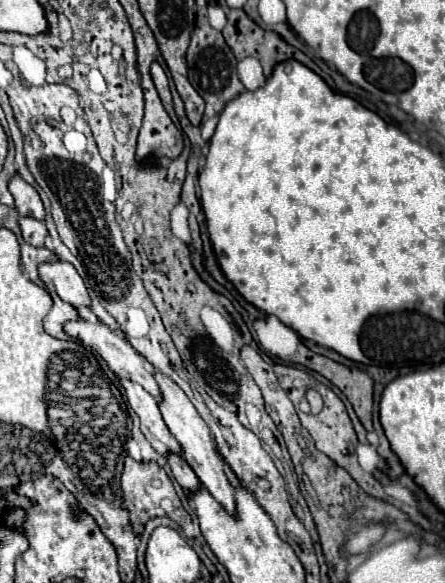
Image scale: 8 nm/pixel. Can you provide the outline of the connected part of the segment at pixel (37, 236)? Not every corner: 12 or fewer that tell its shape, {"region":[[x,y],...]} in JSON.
{"region":[[20,218],[22,238],[44,246],[46,224],[36,218]]}

